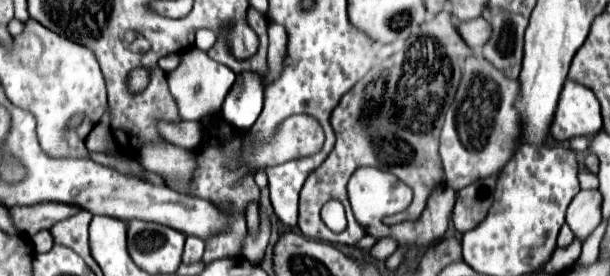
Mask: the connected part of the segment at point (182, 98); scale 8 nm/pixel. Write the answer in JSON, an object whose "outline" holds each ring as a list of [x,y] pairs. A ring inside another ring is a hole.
{"outline":[[[198,48],[184,50],[180,54],[180,64],[166,76],[168,76],[170,92],[172,92],[174,100],[178,102],[182,120],[202,120],[204,116],[216,114],[222,108],[224,96],[228,94],[228,90],[232,88],[232,84],[236,80],[236,74],[230,68],[214,62],[206,52],[202,52]],[[196,88],[200,88],[200,90],[196,90]]]}

